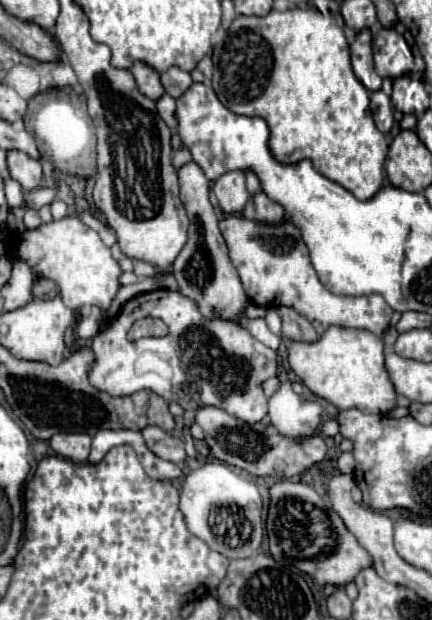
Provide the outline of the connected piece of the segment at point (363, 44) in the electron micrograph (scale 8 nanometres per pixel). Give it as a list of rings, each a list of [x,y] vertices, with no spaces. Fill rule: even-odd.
[[[361,30],[355,38],[355,42],[351,44],[351,64],[353,64],[353,72],[355,76],[363,82],[363,86],[367,90],[379,90],[381,88],[381,78],[377,76],[377,72],[373,70],[373,34],[371,30]]]

